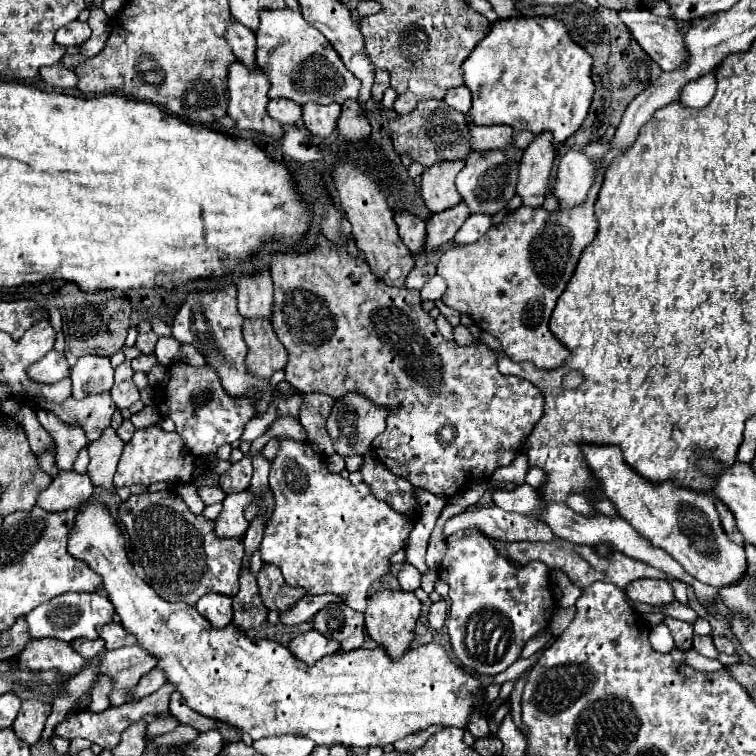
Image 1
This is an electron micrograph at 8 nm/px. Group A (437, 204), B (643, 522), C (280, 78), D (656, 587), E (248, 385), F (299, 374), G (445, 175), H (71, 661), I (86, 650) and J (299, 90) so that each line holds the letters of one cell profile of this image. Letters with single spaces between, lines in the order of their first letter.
A G
B
C J
D
E
F
H
I

